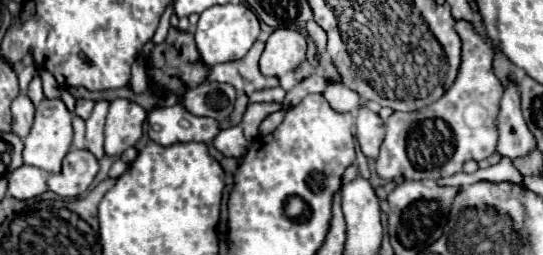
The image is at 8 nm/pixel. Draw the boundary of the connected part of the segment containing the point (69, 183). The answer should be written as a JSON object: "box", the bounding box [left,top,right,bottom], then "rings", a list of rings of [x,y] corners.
{"box":[47,150,99,198],"rings":[[[71,150],[63,160],[61,172],[47,178],[47,186],[63,198],[75,198],[89,188],[97,172],[99,162],[89,150]]]}

